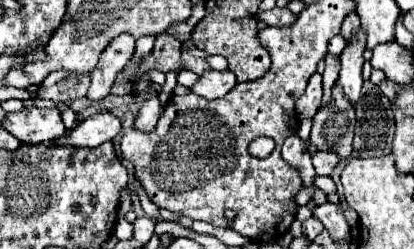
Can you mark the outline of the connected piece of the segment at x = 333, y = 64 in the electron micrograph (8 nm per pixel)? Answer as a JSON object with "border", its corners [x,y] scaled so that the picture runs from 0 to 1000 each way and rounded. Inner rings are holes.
{"border":[[[790,221],[785,241],[785,285],[780,285],[780,398],[775,398],[775,430],[790,422],[790,406],[800,406],[800,357],[814,325],[819,301],[819,237]]]}

